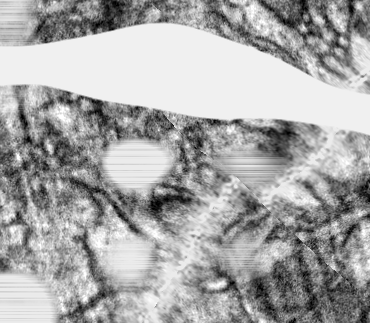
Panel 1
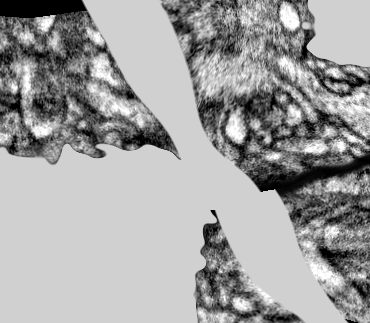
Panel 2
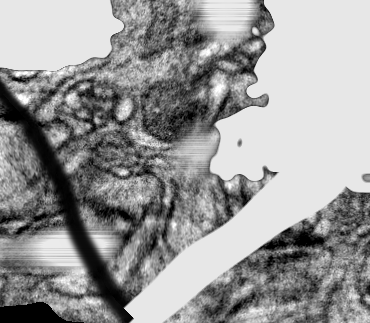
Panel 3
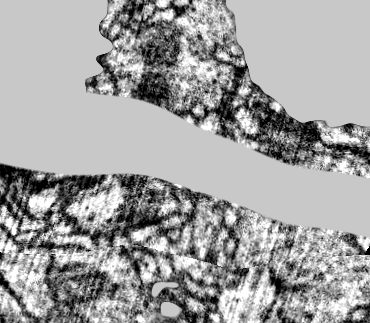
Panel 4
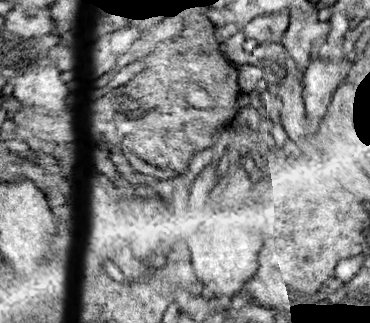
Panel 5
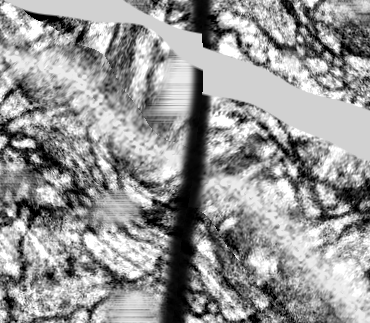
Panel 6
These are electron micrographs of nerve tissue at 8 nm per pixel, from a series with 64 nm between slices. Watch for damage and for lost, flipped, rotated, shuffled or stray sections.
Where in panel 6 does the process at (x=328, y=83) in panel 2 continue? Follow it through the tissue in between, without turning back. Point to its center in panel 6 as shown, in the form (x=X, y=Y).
(x=330, y=82)

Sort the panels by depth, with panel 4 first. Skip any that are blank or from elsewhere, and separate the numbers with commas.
4, 5, 1, 6, 3, 2

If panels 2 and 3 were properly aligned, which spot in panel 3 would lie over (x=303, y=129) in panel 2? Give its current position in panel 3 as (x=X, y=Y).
(x=66, y=111)

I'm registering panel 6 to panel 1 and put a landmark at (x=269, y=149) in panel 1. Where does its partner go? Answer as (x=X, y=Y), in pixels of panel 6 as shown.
(x=247, y=154)

